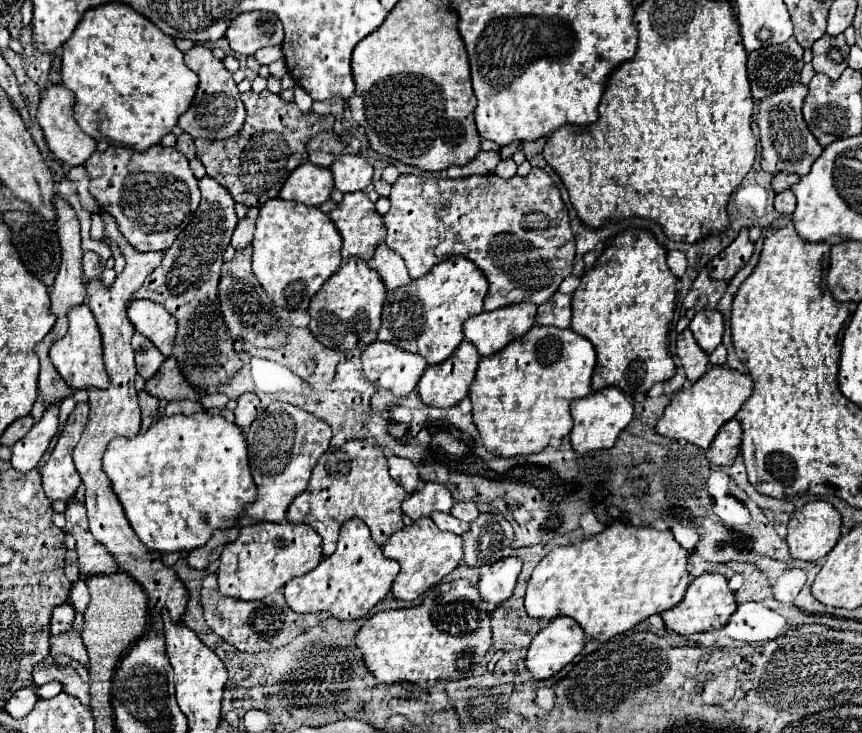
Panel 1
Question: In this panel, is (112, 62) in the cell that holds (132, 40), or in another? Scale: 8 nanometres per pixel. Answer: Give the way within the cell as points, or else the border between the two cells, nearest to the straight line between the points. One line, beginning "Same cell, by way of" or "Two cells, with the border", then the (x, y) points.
Same cell, by way of (119, 49)

